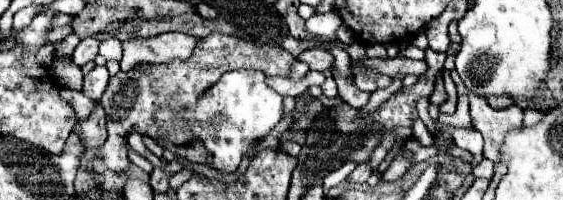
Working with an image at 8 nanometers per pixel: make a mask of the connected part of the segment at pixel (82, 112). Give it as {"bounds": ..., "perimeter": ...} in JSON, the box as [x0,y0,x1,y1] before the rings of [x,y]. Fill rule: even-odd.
{"bounds":[62,88,96,122],"perimeter":[[[62,88],[62,98],[66,102],[70,102],[72,108],[76,110],[78,122],[86,120],[90,116],[90,112],[96,108],[96,102],[94,100],[88,100],[82,92],[76,92],[76,90],[70,90],[70,88]]]}

